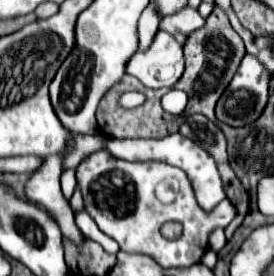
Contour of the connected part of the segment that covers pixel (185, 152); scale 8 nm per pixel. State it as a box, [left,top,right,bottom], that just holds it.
[108,133,226,211]

